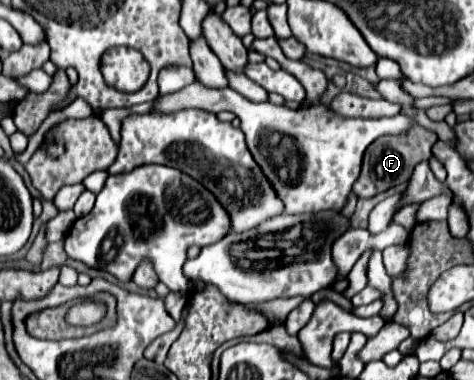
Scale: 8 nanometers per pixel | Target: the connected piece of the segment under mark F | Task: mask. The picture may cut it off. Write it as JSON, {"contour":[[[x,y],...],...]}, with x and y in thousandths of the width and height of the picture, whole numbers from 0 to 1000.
{"contour":[[[878,329],[861,345],[861,355],[848,361],[802,361],[789,371],[789,382],[776,387],[772,408],[768,408],[768,429],[764,429],[764,455],[755,466],[755,476],[747,482],[747,508],[764,524],[781,524],[797,508],[819,503],[823,492],[835,487],[857,487],[869,466],[873,439],[911,413],[911,382],[924,371],[924,355],[916,345],[895,339],[890,329]]]}

